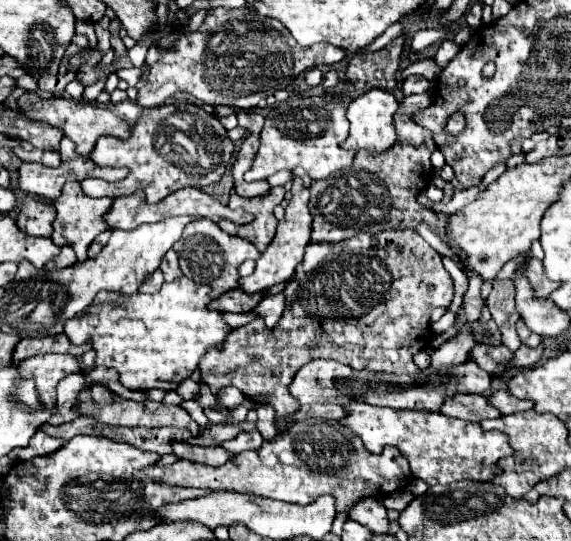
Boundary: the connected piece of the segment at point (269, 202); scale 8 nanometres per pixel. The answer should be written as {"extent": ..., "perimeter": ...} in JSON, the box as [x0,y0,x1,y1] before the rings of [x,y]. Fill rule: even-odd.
{"extent":[228,187,284,251],"perimeter":[[[273,187],[268,195],[254,197],[254,199],[238,197],[234,191],[230,193],[228,207],[242,207],[246,213],[254,215],[254,220],[251,222],[252,241],[250,243],[254,243],[260,251],[264,251],[270,245],[276,233],[278,219],[274,216],[274,209],[283,201],[284,196],[284,187]]]}

